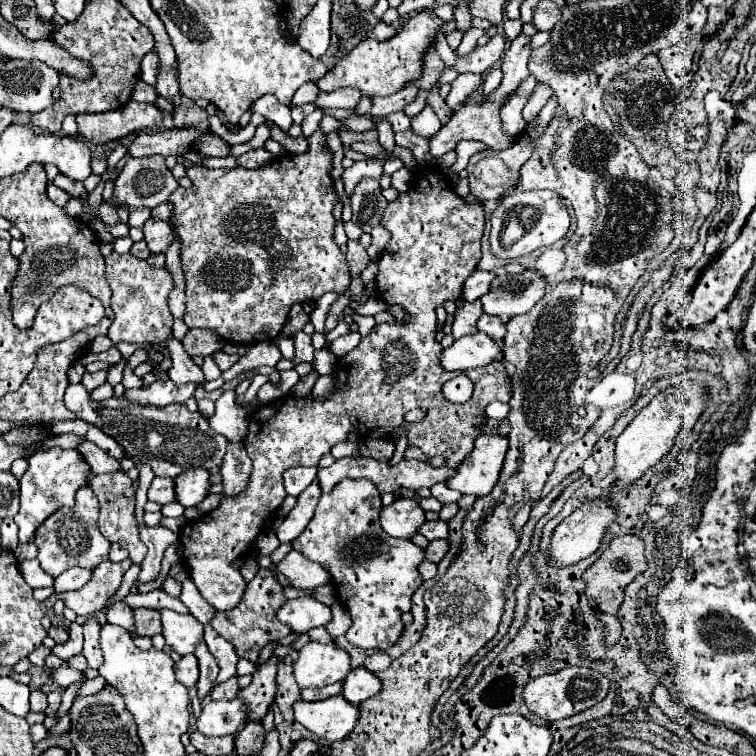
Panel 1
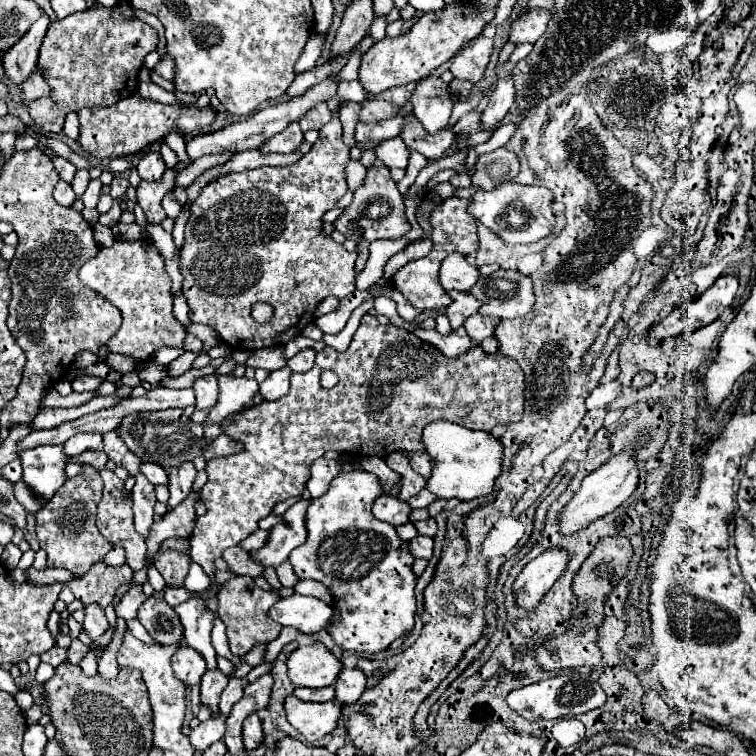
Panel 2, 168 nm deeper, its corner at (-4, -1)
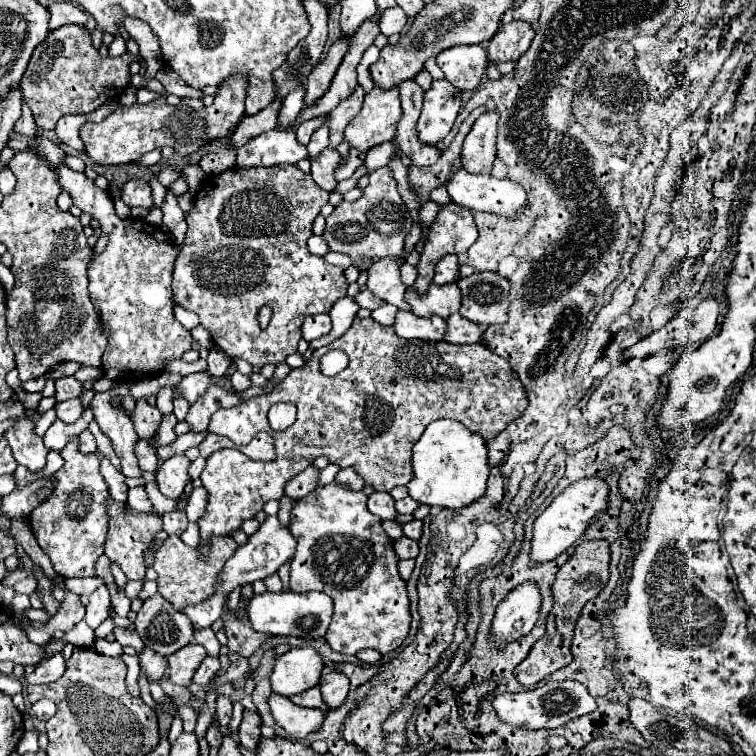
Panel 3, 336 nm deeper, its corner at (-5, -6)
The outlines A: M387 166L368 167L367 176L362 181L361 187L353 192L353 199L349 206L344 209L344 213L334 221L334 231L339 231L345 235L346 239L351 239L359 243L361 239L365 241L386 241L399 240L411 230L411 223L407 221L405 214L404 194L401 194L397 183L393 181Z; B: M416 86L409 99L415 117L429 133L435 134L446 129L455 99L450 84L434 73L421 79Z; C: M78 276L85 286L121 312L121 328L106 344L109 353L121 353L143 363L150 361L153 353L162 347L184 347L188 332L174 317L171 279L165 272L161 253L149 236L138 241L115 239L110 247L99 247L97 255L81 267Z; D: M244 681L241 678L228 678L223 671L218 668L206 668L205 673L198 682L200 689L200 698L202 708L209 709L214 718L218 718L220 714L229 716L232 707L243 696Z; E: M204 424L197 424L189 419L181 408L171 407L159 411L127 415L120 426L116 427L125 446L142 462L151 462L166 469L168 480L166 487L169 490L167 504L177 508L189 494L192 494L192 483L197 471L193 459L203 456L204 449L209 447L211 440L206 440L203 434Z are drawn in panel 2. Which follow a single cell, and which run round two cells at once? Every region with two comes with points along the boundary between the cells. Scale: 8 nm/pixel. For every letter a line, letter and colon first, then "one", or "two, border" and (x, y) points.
A: one
B: one
C: one
D: two, border (229, 678), (219, 695), (218, 707), (222, 713)
E: two, border (191, 462), (184, 460), (176, 466), (170, 466), (166, 470)

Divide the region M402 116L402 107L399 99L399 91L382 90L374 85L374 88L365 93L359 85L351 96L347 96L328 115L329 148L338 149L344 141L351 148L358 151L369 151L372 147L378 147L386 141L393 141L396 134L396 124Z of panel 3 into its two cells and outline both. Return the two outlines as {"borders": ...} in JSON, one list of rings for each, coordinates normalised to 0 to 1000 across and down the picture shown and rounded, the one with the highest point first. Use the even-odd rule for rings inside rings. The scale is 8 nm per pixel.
{"borders":[[[[471,112],[471,118],[464,127],[459,127],[456,132],[452,132],[437,148],[434,152],[434,169],[435,169],[435,196],[442,198],[447,197],[450,189],[456,187],[454,181],[454,171],[458,169],[459,164],[470,156],[479,140],[483,130],[483,122],[475,112]]],[[[495,116],[483,123],[475,151],[454,171],[456,188],[474,200],[488,200],[511,187],[520,187],[524,164],[532,153],[528,120]]]]}

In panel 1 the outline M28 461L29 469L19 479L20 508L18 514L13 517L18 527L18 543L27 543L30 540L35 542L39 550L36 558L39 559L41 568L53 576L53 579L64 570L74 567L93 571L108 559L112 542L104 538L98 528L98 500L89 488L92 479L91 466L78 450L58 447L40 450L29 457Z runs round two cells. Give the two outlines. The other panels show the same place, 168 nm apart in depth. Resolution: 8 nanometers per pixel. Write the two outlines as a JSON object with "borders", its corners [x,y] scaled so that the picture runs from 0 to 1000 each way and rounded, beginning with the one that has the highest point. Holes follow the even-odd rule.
{"borders":[[[[70,591],[53,595],[37,606],[38,620],[28,632],[26,672],[17,689],[24,697],[24,718],[36,718],[45,712],[46,702],[58,694],[62,685],[75,675],[99,669],[104,647],[118,646],[122,634],[120,616],[99,594]]],[[[104,647],[101,655],[97,673],[79,673],[62,685],[58,694],[52,696],[46,702],[42,716],[52,728],[48,738],[53,749],[70,766],[81,761],[85,754],[106,750],[123,755],[134,743],[143,739],[146,722],[142,712],[136,710],[130,698],[131,668],[122,647]]]]}

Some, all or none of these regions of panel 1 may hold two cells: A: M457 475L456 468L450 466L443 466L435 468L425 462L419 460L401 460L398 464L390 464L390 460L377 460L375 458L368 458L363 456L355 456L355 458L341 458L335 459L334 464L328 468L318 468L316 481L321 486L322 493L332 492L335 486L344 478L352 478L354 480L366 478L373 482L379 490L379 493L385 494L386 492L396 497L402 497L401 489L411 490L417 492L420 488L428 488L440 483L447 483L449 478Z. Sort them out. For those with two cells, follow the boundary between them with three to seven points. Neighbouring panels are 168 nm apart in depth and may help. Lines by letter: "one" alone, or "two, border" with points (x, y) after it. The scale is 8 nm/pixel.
A: one

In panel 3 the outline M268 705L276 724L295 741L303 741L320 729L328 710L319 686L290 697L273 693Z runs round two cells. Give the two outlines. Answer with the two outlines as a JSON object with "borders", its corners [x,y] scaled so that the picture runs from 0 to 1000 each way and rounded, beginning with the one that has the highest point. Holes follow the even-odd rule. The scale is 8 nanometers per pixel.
{"borders":[[[[415,907],[415,910],[406,911],[390,921],[384,921],[382,925],[388,931],[393,931],[393,934],[434,939],[429,925],[426,925],[426,915],[422,907]]],[[[365,917],[354,923],[354,933],[365,958],[390,980],[401,980],[405,974],[423,964],[431,947],[431,939],[393,934],[382,922]]]]}

